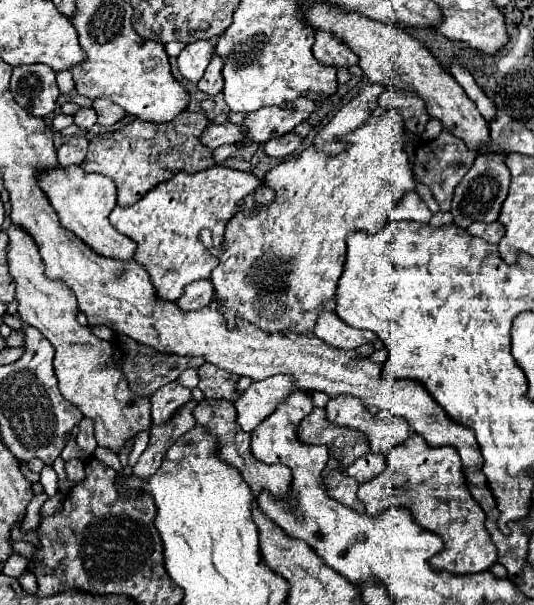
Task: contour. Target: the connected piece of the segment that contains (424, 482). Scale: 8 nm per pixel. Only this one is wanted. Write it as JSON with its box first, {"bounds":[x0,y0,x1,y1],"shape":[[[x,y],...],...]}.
{"bounds":[356,434,496,574],"shape":[[[412,434],[404,444],[390,450],[386,456],[386,470],[360,484],[356,496],[366,506],[368,516],[378,516],[384,510],[404,506],[418,526],[440,536],[444,550],[430,560],[434,570],[476,574],[488,570],[496,562],[496,546],[484,528],[484,512],[470,496],[456,450],[428,448],[426,442],[422,442],[422,436]]]}

